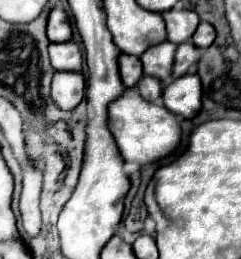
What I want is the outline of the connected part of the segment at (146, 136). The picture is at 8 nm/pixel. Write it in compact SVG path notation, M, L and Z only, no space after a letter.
M125 89L123 95L119 95L115 101L111 101L111 105L107 107L107 123L109 123L109 131L123 155L125 161L135 163L135 165L145 165L149 161L157 161L165 155L169 155L181 139L181 127L179 127L179 119L175 113L171 113L167 107L159 107L155 103L143 101L143 97L139 97L137 89Z

